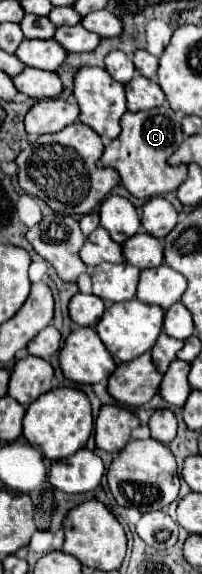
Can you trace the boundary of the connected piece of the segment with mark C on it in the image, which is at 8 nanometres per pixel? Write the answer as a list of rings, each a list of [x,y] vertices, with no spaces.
[[[166,107],[124,113],[122,133],[110,141],[104,149],[104,155],[98,159],[98,167],[112,167],[120,173],[122,185],[138,199],[150,199],[164,193],[174,193],[186,179],[186,167],[170,167],[168,157],[180,147],[184,133],[176,119],[176,113]]]

